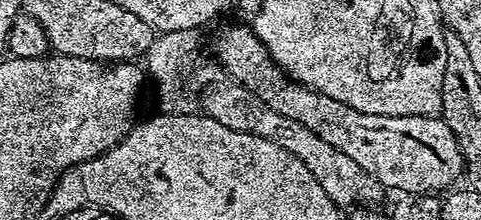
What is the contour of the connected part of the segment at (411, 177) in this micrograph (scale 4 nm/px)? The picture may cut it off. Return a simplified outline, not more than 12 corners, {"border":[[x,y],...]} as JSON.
{"border":[[252,25],[213,54],[238,86],[339,148],[383,188],[465,173],[440,116],[364,114],[288,77]]}

